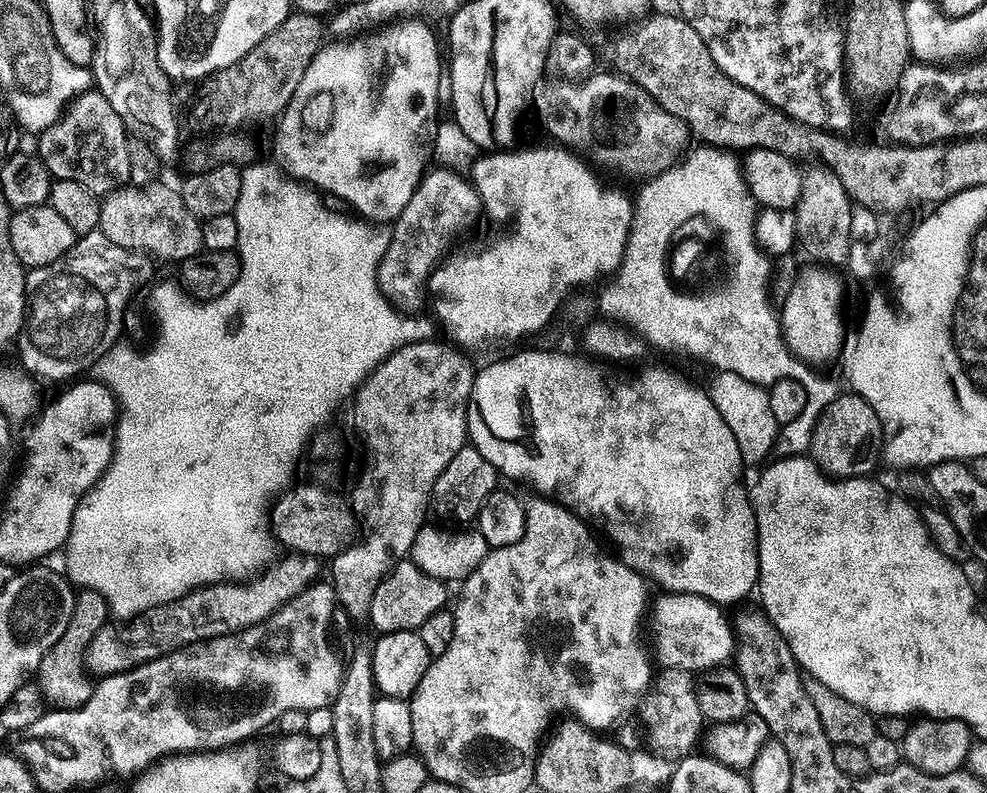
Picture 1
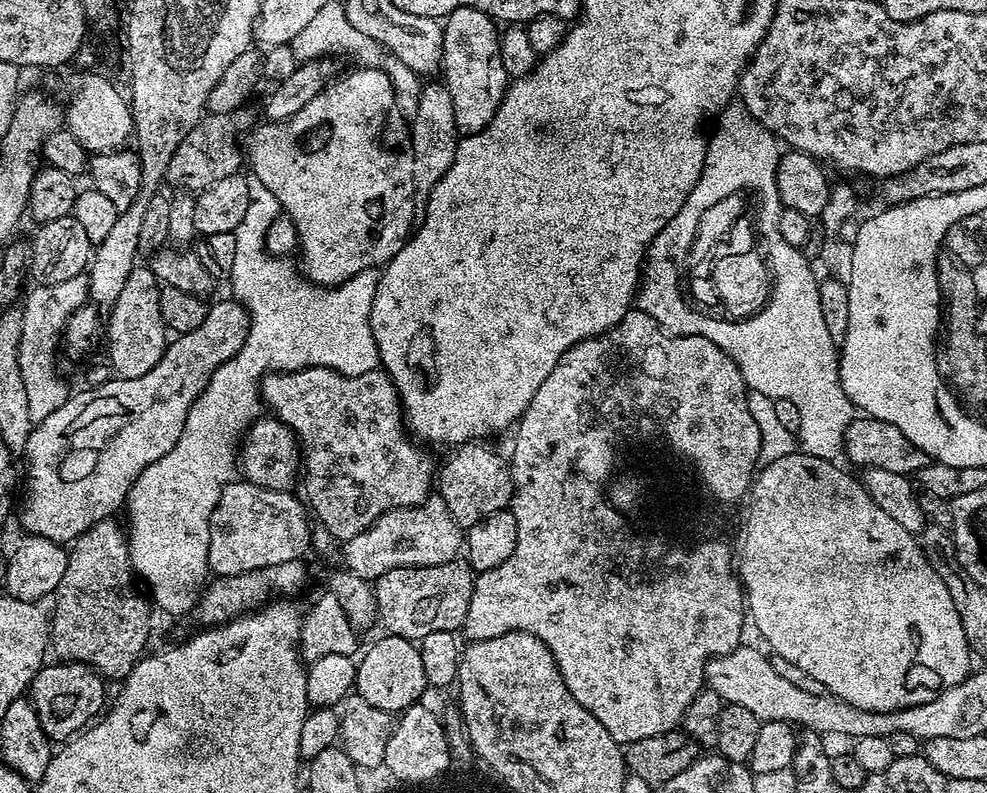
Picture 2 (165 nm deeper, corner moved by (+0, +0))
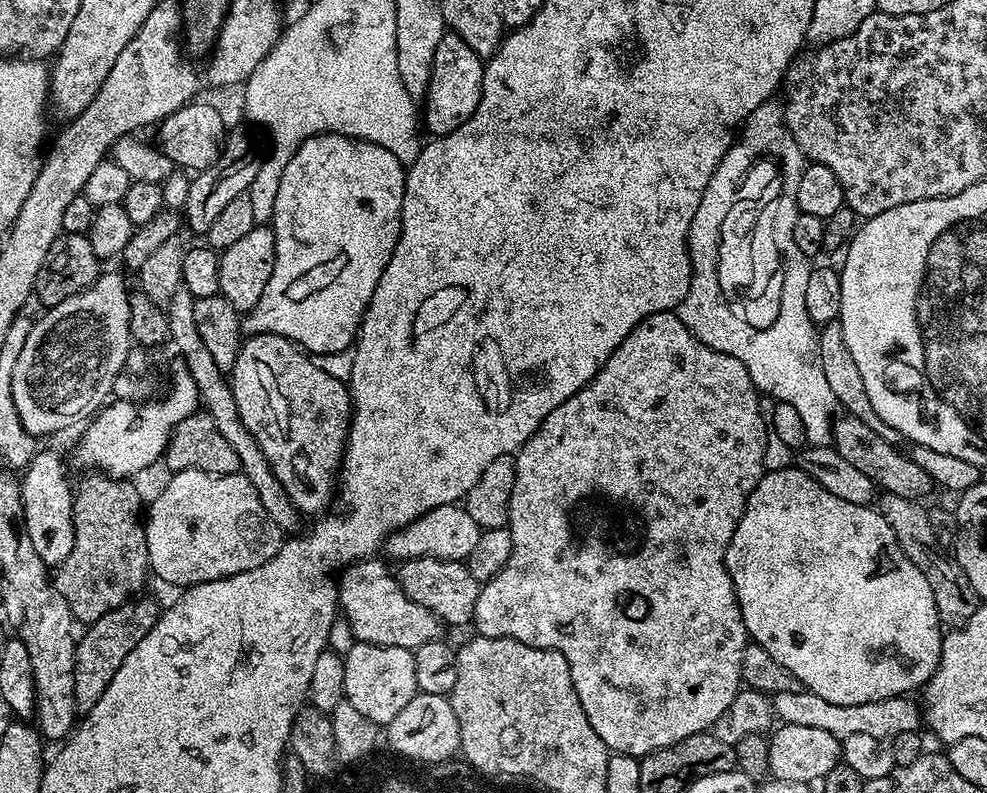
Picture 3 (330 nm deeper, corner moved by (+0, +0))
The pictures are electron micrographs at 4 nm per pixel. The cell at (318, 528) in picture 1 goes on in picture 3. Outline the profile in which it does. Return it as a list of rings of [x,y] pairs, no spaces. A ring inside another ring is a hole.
[[[198,469],[172,472],[168,477],[164,489],[153,498],[152,505],[149,508],[147,505],[144,520],[148,567],[155,579],[157,576],[183,590],[194,584],[254,570],[254,566],[262,566],[278,554],[282,533],[274,518],[266,514],[266,506],[262,506],[262,498],[258,498],[258,490],[254,490],[254,482],[250,482],[250,478],[240,472],[215,476]]]

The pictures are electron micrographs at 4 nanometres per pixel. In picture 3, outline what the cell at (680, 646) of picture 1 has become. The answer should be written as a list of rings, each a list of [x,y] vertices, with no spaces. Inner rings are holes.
[[[801,690],[799,692],[778,692],[770,700],[775,719],[780,724],[794,726],[815,726],[817,730],[826,730],[841,741],[850,738],[850,734],[870,734],[874,738],[888,740],[894,734],[920,732],[922,728],[922,708],[908,696],[895,696],[878,702],[862,702],[862,706],[838,706],[818,698],[818,694]]]

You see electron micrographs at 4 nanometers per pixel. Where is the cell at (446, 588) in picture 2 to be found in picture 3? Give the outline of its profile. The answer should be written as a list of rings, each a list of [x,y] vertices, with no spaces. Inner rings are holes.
[[[423,556],[405,560],[399,565],[398,579],[404,593],[418,606],[426,606],[445,625],[473,623],[474,606],[478,602],[481,581],[470,574],[467,563],[458,560],[439,560]],[[400,568],[400,572],[399,572]]]

